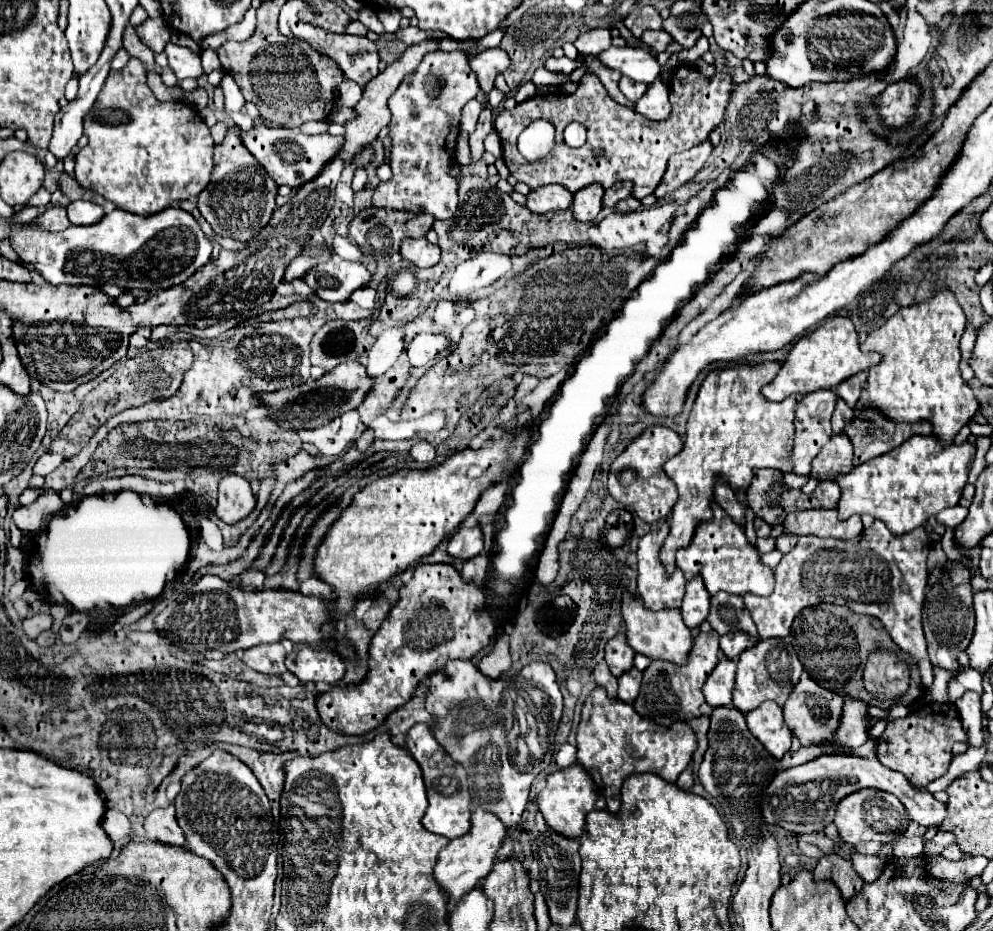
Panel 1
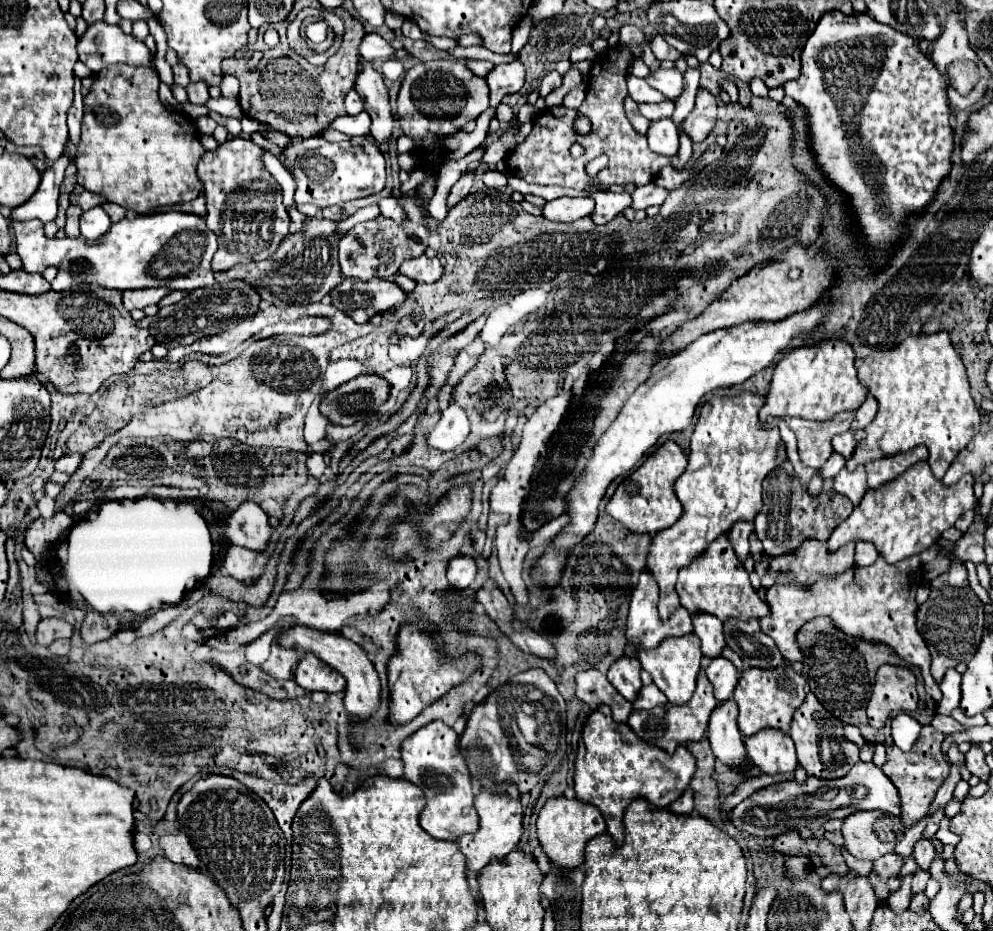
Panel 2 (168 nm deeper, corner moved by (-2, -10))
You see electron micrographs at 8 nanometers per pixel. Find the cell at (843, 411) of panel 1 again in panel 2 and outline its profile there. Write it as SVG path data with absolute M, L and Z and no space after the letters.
M848 434L834 436L834 438L832 438L834 450L836 450L838 454L842 454L844 458L850 458L850 456L852 456L852 452L854 452L856 446L858 446L858 442L860 442L860 440L856 440L854 436L848 436Z

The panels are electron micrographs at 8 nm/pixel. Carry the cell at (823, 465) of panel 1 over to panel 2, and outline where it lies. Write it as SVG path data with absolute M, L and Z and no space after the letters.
M858 466L854 472L848 472L846 468L840 470L840 474L834 478L834 490L842 496L846 496L854 506L860 504L862 496L868 492L866 482L866 468Z

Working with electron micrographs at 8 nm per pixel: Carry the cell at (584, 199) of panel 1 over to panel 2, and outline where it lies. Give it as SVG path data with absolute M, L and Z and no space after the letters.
M594 192L592 198L596 200L596 208L594 208L592 220L598 226L608 224L612 218L616 218L618 214L622 214L632 204L632 196L628 192L622 192L622 194L614 194L614 192Z

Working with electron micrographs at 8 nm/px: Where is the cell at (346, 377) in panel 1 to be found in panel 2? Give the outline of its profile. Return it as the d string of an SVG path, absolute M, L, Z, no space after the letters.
M358 376L328 392L320 402L320 412L334 424L350 426L376 414L388 396L390 384L382 376Z

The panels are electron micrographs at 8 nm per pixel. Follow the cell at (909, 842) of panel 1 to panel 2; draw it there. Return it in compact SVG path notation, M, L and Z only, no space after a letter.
M894 852L888 854L888 856L882 856L882 858L878 858L878 860L874 862L872 872L878 874L878 882L874 884L876 894L882 894L882 896L888 894L888 884L886 884L886 882L888 882L888 878L898 876L902 864L904 864L904 860L902 860L900 856L896 856Z

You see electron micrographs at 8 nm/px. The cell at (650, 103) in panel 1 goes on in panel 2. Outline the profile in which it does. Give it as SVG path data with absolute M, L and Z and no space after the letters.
M670 118L652 122L648 130L648 144L652 152L672 158L678 152L678 132L676 132L674 122Z

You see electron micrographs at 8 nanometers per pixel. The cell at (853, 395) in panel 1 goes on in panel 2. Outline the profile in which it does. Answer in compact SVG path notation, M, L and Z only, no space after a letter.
M868 394L868 396L866 396L866 400L864 400L864 404L854 412L854 414L856 414L856 418L854 418L854 422L852 422L852 428L850 428L850 430L866 428L866 426L874 420L876 410L878 410L878 402L876 402L876 398L874 398L872 394Z

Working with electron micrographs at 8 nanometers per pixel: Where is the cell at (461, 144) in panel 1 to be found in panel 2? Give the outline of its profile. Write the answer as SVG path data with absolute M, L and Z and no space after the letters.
M520 60L494 66L494 70L486 76L486 82L490 86L490 108L496 108L504 96L516 94L524 86L524 80L526 68Z

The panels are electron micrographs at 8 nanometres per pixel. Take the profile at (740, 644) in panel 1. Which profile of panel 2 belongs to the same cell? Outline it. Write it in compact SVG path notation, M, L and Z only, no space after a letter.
M714 658L706 668L706 676L714 686L714 698L718 704L732 698L732 692L734 692L736 682L738 682L738 672L730 660Z

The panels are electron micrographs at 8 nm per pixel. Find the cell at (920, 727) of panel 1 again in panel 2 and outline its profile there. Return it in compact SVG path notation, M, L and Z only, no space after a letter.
M924 726L922 732L920 732L920 736L918 736L918 740L916 740L916 744L912 746L910 752L902 752L896 746L892 746L892 748L886 750L888 760L882 766L882 770L892 780L892 784L896 786L896 790L900 794L900 808L902 808L900 818L902 818L902 824L906 828L910 828L912 824L916 824L918 820L922 820L928 814L930 804L932 804L938 788L948 778L950 764L946 762L946 758L940 752L942 740L944 740L942 732L938 732L932 726Z

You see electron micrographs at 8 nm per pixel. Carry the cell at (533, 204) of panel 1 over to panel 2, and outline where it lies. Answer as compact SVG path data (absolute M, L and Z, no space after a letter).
M590 196L580 198L558 198L544 206L544 218L552 222L574 222L578 218L590 216L594 200Z

